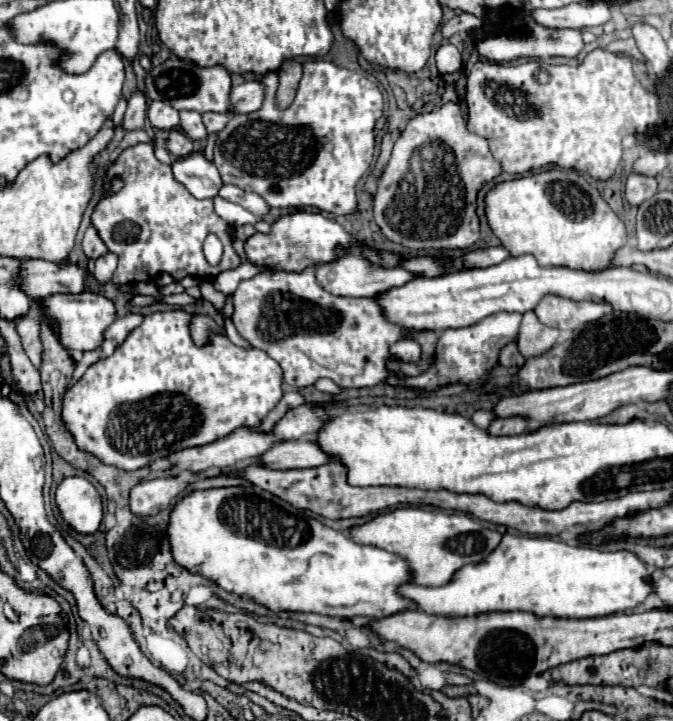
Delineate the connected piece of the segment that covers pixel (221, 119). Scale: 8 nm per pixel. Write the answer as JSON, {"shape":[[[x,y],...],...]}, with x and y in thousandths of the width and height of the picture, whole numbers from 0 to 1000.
{"shape":[[[306,155],[306,158],[300,161],[309,186],[318,186],[318,183],[333,180],[333,175],[336,175],[336,169],[339,169],[342,164],[345,164],[345,161],[327,161],[327,158],[321,158],[321,155]]]}

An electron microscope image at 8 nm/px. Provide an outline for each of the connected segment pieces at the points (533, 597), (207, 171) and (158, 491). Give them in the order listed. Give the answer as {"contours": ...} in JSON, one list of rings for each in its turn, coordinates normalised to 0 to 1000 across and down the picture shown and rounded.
{"contours":[[[[749,741],[743,760],[716,777],[713,782],[695,782],[672,810],[663,813],[618,813],[606,810],[600,816],[600,827],[612,827],[618,832],[621,846],[648,849],[663,854],[704,854],[707,849],[796,849],[799,854],[826,854],[826,857],[889,857],[906,854],[918,849],[933,849],[957,838],[960,827],[972,821],[969,793],[966,788],[936,763],[895,766],[883,757],[847,757],[841,752],[829,752],[811,743],[764,743]]],[[[285,211],[256,225],[259,247],[291,275],[321,275],[333,258],[324,233],[300,211]]],[[[279,657],[276,663],[232,663],[232,666],[217,666],[208,669],[202,677],[196,677],[193,682],[193,705],[202,713],[211,716],[226,716],[244,705],[250,705],[264,685],[270,685],[282,669],[303,663],[300,657]]]]}

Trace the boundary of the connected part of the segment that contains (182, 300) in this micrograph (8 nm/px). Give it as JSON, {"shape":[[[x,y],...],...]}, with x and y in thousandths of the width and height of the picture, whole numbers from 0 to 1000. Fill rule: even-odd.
{"shape":[[[270,405],[270,408],[259,408],[259,411],[244,411],[241,419],[247,419],[247,422],[259,422],[259,424],[279,424],[279,422],[300,419],[300,413],[285,413],[285,411],[279,411],[276,405]]]}

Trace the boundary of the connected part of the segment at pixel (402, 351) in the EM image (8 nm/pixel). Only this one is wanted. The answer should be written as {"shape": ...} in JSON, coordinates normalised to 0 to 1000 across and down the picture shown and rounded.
{"shape":[[[594,472],[594,477],[588,477],[582,488],[588,488],[588,494],[594,494],[602,502],[618,502],[626,495],[626,481],[614,472]]]}

